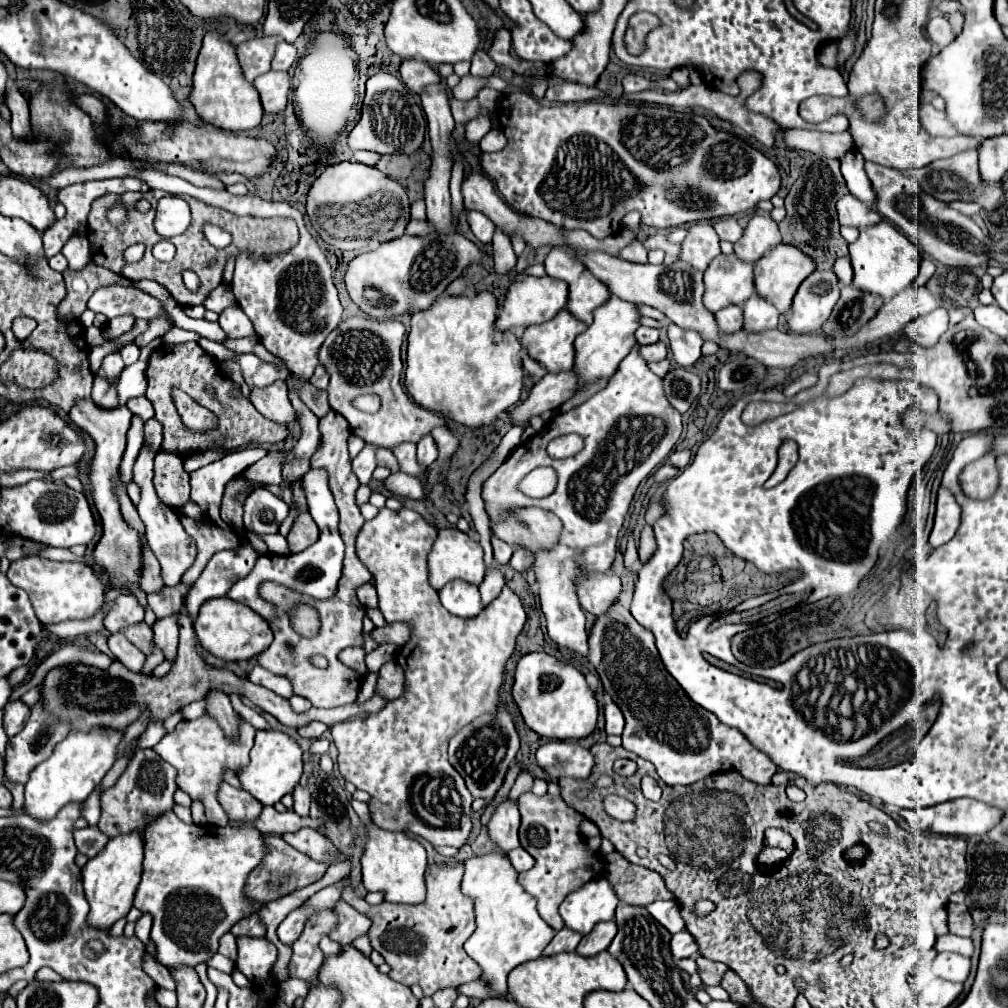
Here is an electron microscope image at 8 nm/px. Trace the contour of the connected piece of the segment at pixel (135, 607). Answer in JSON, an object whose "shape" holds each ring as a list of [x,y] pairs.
{"shape":[[[118,596],[116,606],[104,618],[104,626],[108,632],[118,632],[142,620],[144,620],[144,608],[138,604],[138,600],[134,596]]]}

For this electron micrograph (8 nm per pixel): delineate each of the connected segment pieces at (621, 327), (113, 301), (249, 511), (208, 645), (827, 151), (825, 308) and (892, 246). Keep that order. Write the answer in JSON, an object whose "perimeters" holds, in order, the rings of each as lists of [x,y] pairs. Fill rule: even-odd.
{"perimeters":[[[[610,296],[610,300],[606,304],[602,304],[600,308],[596,308],[594,312],[594,322],[592,326],[588,326],[586,332],[582,332],[576,340],[574,340],[574,366],[572,372],[578,376],[578,386],[576,392],[584,390],[584,386],[590,386],[602,378],[610,378],[618,364],[628,356],[632,344],[636,344],[634,332],[640,326],[638,324],[640,312],[632,302],[620,300],[618,296]]],[[[124,286],[98,288],[88,300],[88,308],[108,316],[110,320],[116,316],[134,316],[136,320],[140,318],[150,320],[164,310],[156,298],[148,296],[138,288],[124,288]]],[[[256,488],[244,502],[244,528],[256,534],[276,534],[290,506],[266,488]]],[[[226,596],[208,600],[200,606],[200,614],[194,620],[194,630],[198,636],[200,646],[214,654],[216,658],[228,660],[228,662],[240,662],[240,660],[250,660],[264,652],[272,644],[272,630],[268,622],[262,620],[262,616],[256,616],[250,608],[244,608]]],[[[782,130],[782,136],[786,146],[792,150],[804,150],[834,160],[840,160],[846,152],[854,148],[848,130],[840,134],[822,134],[812,130]]],[[[812,272],[804,284],[800,284],[794,302],[792,316],[788,316],[788,328],[796,334],[818,332],[830,318],[832,308],[840,296],[840,282],[834,272]]],[[[890,222],[876,224],[872,228],[866,228],[860,232],[858,240],[848,246],[850,248],[850,260],[854,268],[854,286],[864,292],[876,292],[878,296],[892,298],[906,286],[914,282],[920,270],[920,250],[902,234],[898,232]]]]}

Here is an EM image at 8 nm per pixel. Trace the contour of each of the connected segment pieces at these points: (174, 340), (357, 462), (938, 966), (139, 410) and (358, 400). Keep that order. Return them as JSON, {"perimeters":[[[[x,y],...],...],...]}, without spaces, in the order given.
{"perimeters":[[[[173,326],[170,332],[162,337],[162,341],[165,344],[180,344],[188,341],[198,342],[202,336],[196,332],[182,330],[176,326]]],[[[366,444],[364,450],[352,460],[352,470],[354,470],[354,474],[358,476],[360,484],[370,484],[370,480],[372,480],[372,472],[374,472],[374,468],[376,468],[374,450],[376,450],[376,446]]],[[[938,952],[936,960],[932,962],[932,970],[938,978],[950,982],[964,982],[970,972],[970,958],[956,952]]],[[[146,396],[130,398],[130,400],[126,402],[126,406],[130,408],[130,412],[132,412],[132,414],[142,416],[144,420],[150,420],[150,418],[154,416],[154,408],[152,408],[152,404],[150,404],[150,400],[148,400]]],[[[362,394],[362,396],[356,396],[352,404],[362,412],[376,412],[380,408],[380,398],[376,394]]]]}

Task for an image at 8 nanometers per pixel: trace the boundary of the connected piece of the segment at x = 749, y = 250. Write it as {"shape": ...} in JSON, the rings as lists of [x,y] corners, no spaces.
{"shape":[[[754,216],[744,236],[734,244],[734,252],[742,262],[758,262],[764,254],[768,254],[776,244],[780,244],[780,232],[778,224],[768,216]]]}

